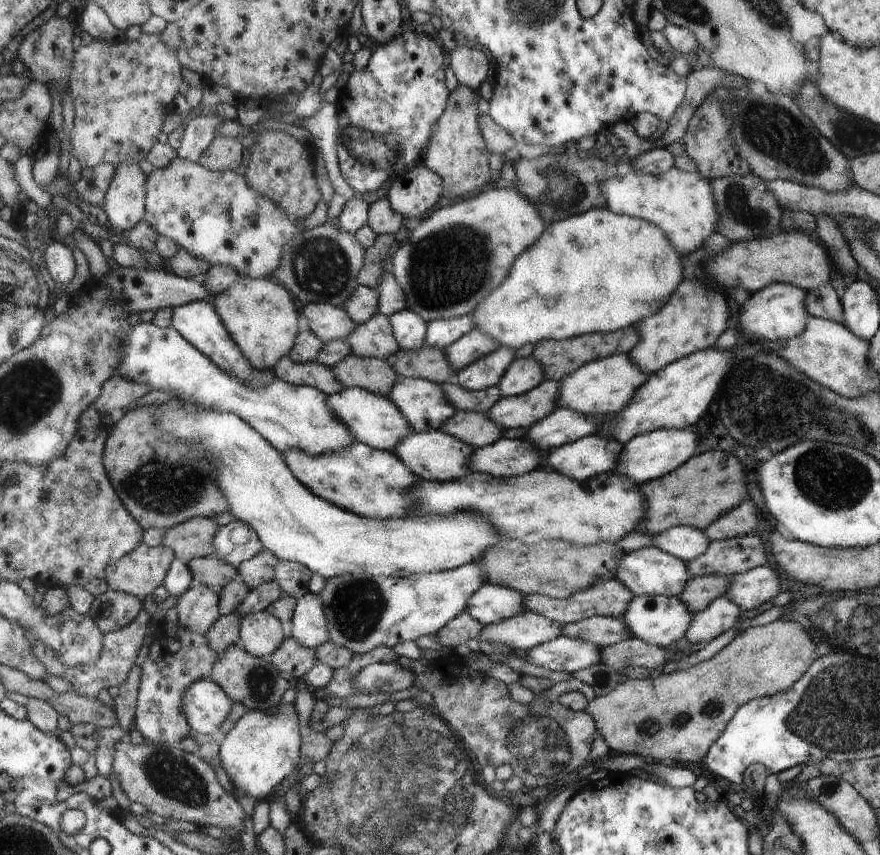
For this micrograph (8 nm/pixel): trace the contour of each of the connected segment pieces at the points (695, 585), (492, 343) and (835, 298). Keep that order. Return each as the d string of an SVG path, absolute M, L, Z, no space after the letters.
M705 575L687 580L683 592L676 598L687 606L692 614L704 611L712 600L726 596L729 588L728 577Z
M476 328L456 340L456 343L453 343L451 347L444 349L444 354L449 366L458 372L476 360L491 354L500 346L499 341L493 340L487 336L487 333L482 333Z
M830 284L806 291L806 310L812 317L843 322L841 300Z

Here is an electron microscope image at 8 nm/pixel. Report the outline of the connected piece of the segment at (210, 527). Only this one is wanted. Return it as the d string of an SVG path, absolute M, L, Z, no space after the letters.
M196 517L169 529L163 544L174 549L177 558L184 562L216 555L215 537L220 528L212 517Z

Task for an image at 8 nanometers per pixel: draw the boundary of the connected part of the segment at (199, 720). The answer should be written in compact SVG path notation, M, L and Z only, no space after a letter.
M214 680L193 683L183 696L183 712L191 728L201 734L216 736L234 704L223 686Z

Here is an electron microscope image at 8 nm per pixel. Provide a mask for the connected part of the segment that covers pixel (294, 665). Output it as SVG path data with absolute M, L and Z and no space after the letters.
M291 637L283 641L280 648L270 657L270 662L291 681L297 681L307 674L318 662L314 649L299 646Z

